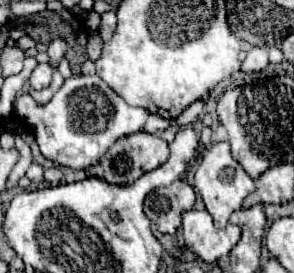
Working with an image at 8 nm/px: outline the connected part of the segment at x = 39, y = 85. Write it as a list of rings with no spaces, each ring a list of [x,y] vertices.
[[[48,63],[38,65],[30,75],[30,87],[38,89],[38,91],[46,89],[50,85],[50,81],[52,81],[52,67]]]

